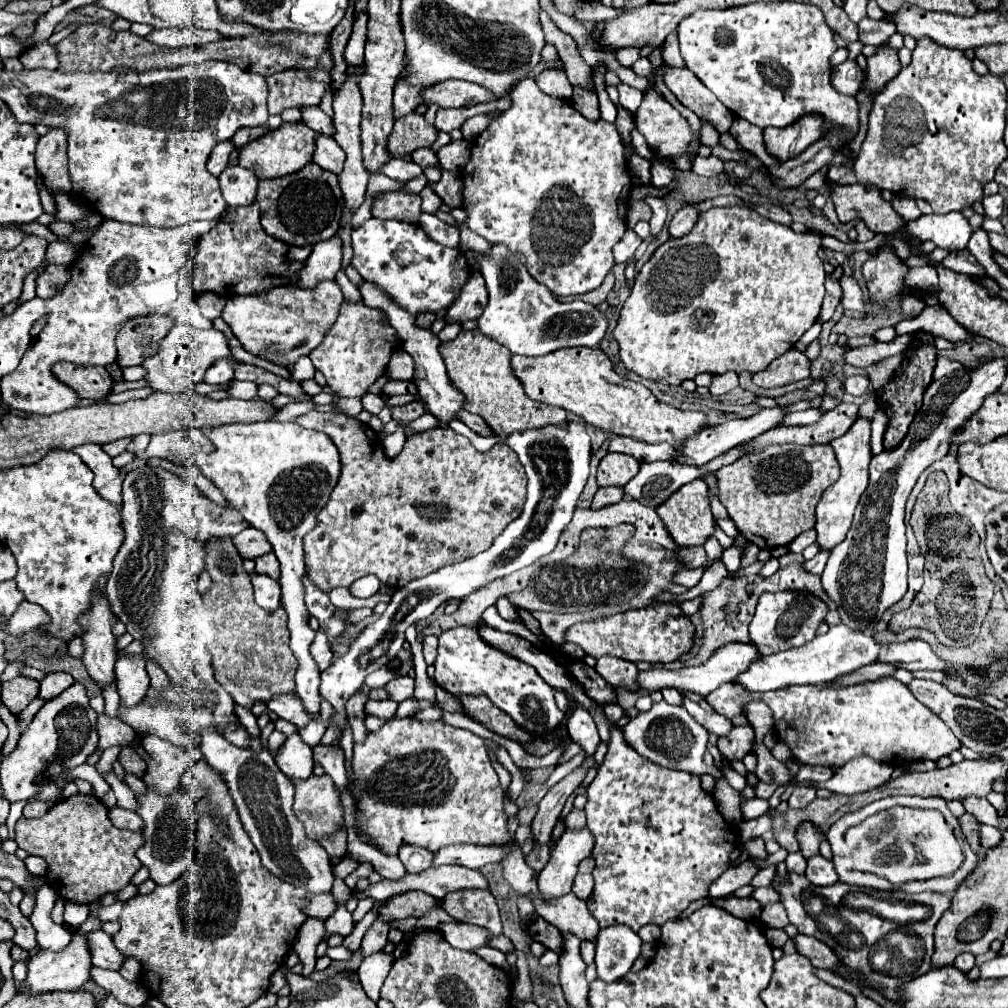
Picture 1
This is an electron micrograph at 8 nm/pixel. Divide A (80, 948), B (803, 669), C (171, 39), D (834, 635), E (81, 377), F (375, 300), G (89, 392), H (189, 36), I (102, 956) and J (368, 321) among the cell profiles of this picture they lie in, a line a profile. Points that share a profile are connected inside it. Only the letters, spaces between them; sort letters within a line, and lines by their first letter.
A
B D
C H
E G
F
I
J

